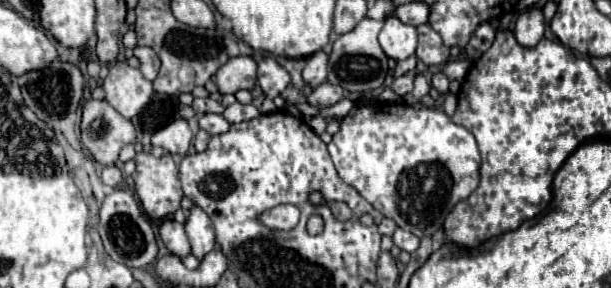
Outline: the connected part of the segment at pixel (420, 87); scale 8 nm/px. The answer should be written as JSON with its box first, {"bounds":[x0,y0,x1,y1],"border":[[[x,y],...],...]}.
{"bounds":[405,75,431,105],"border":[[[417,75],[415,77],[415,89],[411,91],[411,99],[405,99],[409,105],[415,105],[415,103],[419,103],[425,95],[429,95],[429,89],[431,89],[431,85],[429,85],[429,81],[423,77],[423,75]]]}

